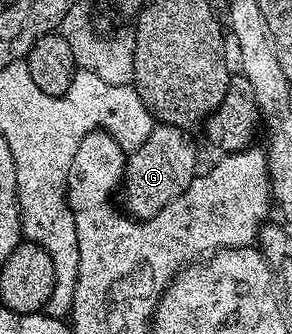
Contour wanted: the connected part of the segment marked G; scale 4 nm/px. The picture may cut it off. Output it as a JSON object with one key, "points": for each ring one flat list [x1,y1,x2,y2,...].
{"points":[[158,125,148,137,148,141,144,141,144,145,129,152,120,199,124,204,125,214,131,219,156,217,156,213,160,213,164,205,180,197,180,193,184,193,184,189,188,189,188,185,194,180,199,170,198,151,186,135,189,134,183,128]]}

